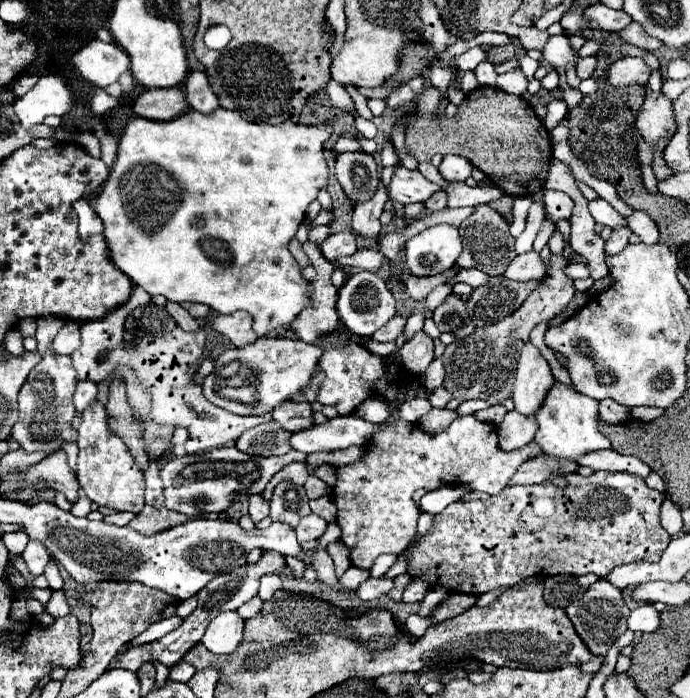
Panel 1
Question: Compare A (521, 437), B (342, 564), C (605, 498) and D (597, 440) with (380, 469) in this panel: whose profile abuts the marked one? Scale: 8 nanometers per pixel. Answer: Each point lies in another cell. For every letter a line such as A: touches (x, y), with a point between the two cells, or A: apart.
A: touches (511, 449)
B: touches (347, 550)
C: touches (501, 491)
D: touches (539, 445)

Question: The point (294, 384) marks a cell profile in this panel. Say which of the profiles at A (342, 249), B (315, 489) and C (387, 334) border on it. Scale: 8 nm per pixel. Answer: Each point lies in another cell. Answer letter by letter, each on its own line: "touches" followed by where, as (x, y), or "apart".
A: apart
B: apart
C: apart

